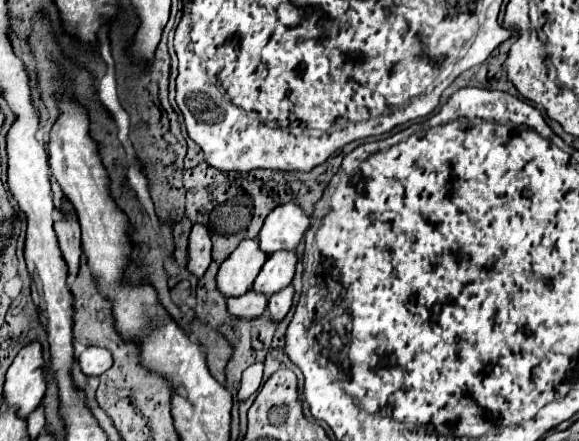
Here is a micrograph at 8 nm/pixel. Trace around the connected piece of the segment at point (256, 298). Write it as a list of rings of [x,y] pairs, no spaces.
[[[250,289],[240,297],[228,297],[228,311],[232,313],[232,317],[248,321],[260,317],[266,311],[266,305],[268,305],[268,295],[258,293],[254,289]]]

